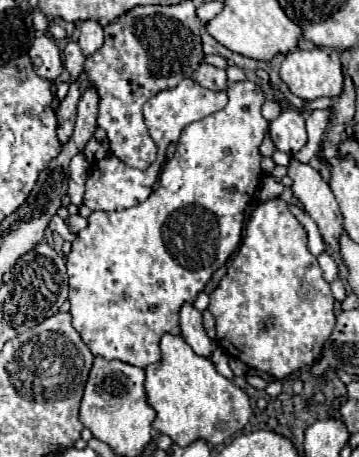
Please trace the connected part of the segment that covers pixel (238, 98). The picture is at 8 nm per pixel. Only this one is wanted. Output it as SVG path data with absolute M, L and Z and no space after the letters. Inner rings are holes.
M241 81L241 83L233 83L227 89L229 95L229 103L225 105L225 109L197 121L191 123L183 129L179 141L177 141L177 149L175 155L165 163L163 171L161 171L161 179L159 179L159 187L155 189L155 193L149 195L147 201L129 207L125 211L93 211L87 217L87 227L83 231L77 233L77 239L71 243L71 253L67 255L67 275L69 275L69 303L71 303L71 323L75 327L75 331L81 335L81 339L85 341L85 345L91 349L93 355L99 355L107 361L119 359L123 363L135 365L145 369L151 363L159 363L161 351L159 351L159 341L163 337L163 333L171 333L171 335L179 335L179 309L183 307L183 303L193 303L197 299L197 295L203 291L205 283L211 279L211 275L231 257L231 253L239 247L241 243L241 233L243 233L243 221L245 221L245 207L249 203L249 199L255 195L259 181L261 181L261 155L259 155L259 145L267 133L269 121L261 115L261 107L265 103L265 95L261 91L261 87L253 81Z

